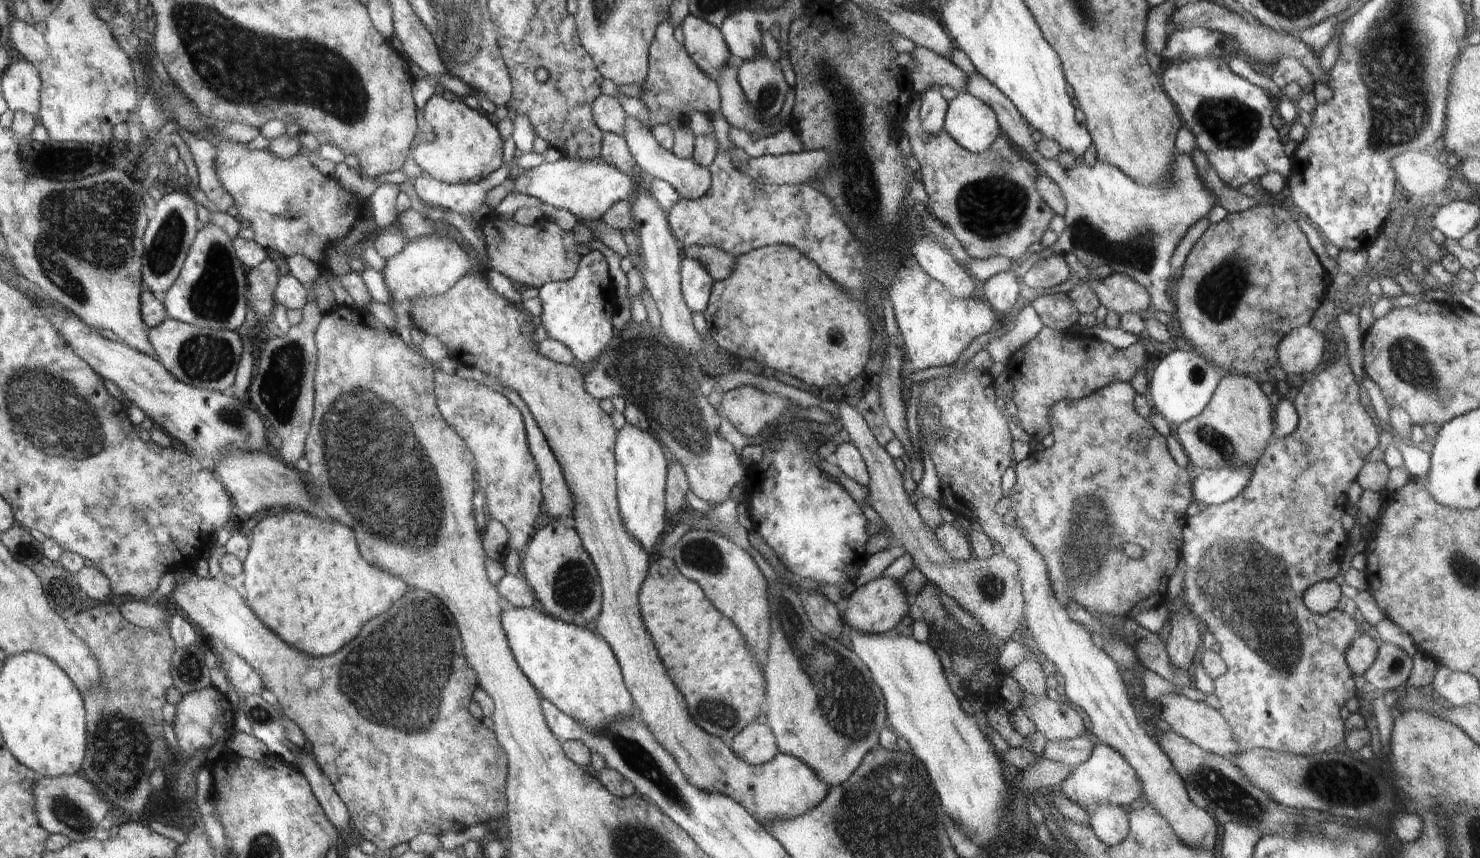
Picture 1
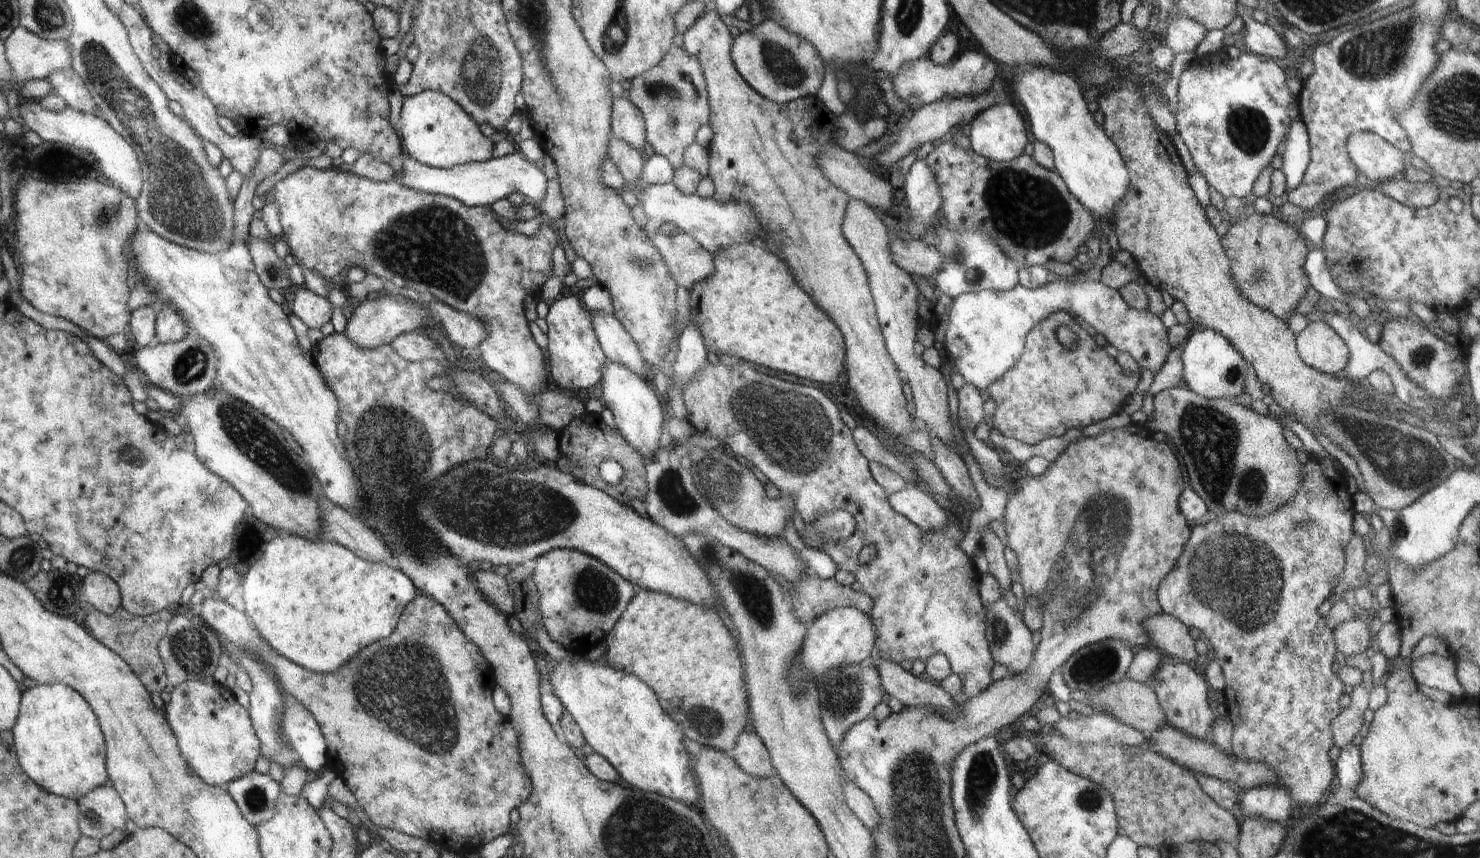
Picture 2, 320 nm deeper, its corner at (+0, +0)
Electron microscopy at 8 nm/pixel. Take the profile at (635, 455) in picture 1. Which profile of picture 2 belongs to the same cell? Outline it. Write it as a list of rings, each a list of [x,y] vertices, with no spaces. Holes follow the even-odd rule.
[[[612,360],[604,364],[603,382],[597,395],[606,408],[612,412],[616,428],[622,432],[622,436],[630,444],[634,444],[634,448],[638,450],[638,454],[646,463],[646,458],[650,458],[652,454],[656,454],[656,450],[660,450],[658,438],[662,432],[662,410],[660,410],[656,394],[636,372]]]

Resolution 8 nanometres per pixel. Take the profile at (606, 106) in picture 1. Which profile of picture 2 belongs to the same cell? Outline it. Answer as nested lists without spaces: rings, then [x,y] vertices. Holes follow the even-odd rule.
[[[614,98],[612,136],[641,151],[647,142],[642,112],[626,98]]]

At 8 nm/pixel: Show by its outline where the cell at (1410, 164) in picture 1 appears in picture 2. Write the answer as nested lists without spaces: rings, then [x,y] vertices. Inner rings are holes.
[[[1354,132],[1347,150],[1360,177],[1368,183],[1382,184],[1406,174],[1404,154],[1372,132]]]

